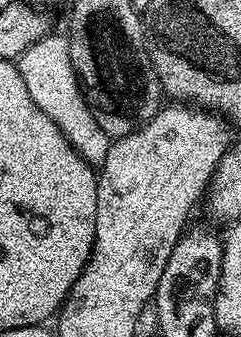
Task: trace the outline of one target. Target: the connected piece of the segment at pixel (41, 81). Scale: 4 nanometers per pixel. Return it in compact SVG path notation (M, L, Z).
M48 34L40 42L28 46L16 63L20 70L20 78L24 78L24 86L28 86L28 94L32 94L32 102L56 122L56 126L68 138L68 142L91 166L100 166L108 154L112 138L104 130L100 130L100 122L90 112L86 103L84 89L76 70L72 66L70 41L65 35Z

